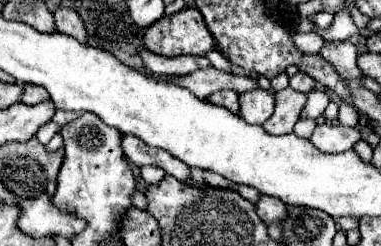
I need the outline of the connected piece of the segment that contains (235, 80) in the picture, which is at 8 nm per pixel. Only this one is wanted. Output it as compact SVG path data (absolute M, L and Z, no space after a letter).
M207 67L207 69L199 69L199 71L193 71L193 73L187 73L187 75L161 75L161 77L155 77L151 75L153 79L159 79L159 81L167 81L167 83L175 83L179 87L185 87L189 89L197 99L207 99L211 93L215 91L223 91L223 89L233 89L233 91L239 91L239 93L245 93L249 89L255 89L259 87L255 79L251 77L241 77L241 75L233 75L233 73L225 73L225 71L219 71L215 67Z

